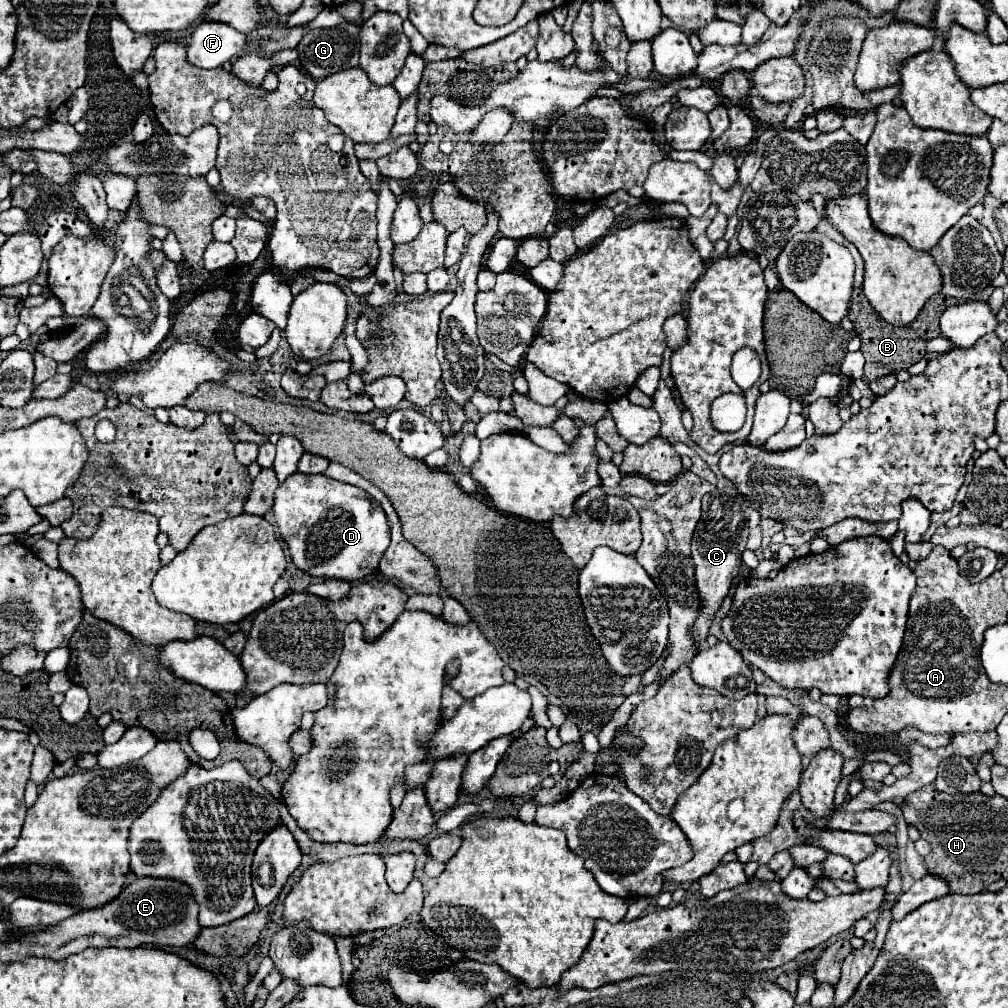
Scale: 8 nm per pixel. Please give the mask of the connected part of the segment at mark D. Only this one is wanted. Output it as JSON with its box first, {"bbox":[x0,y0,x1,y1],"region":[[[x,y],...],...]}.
{"bbox":[273,473,391,581],"region":[[[293,473],[275,493],[273,513],[291,561],[311,577],[359,581],[371,575],[389,547],[391,529],[381,505],[363,489],[325,475]]]}

